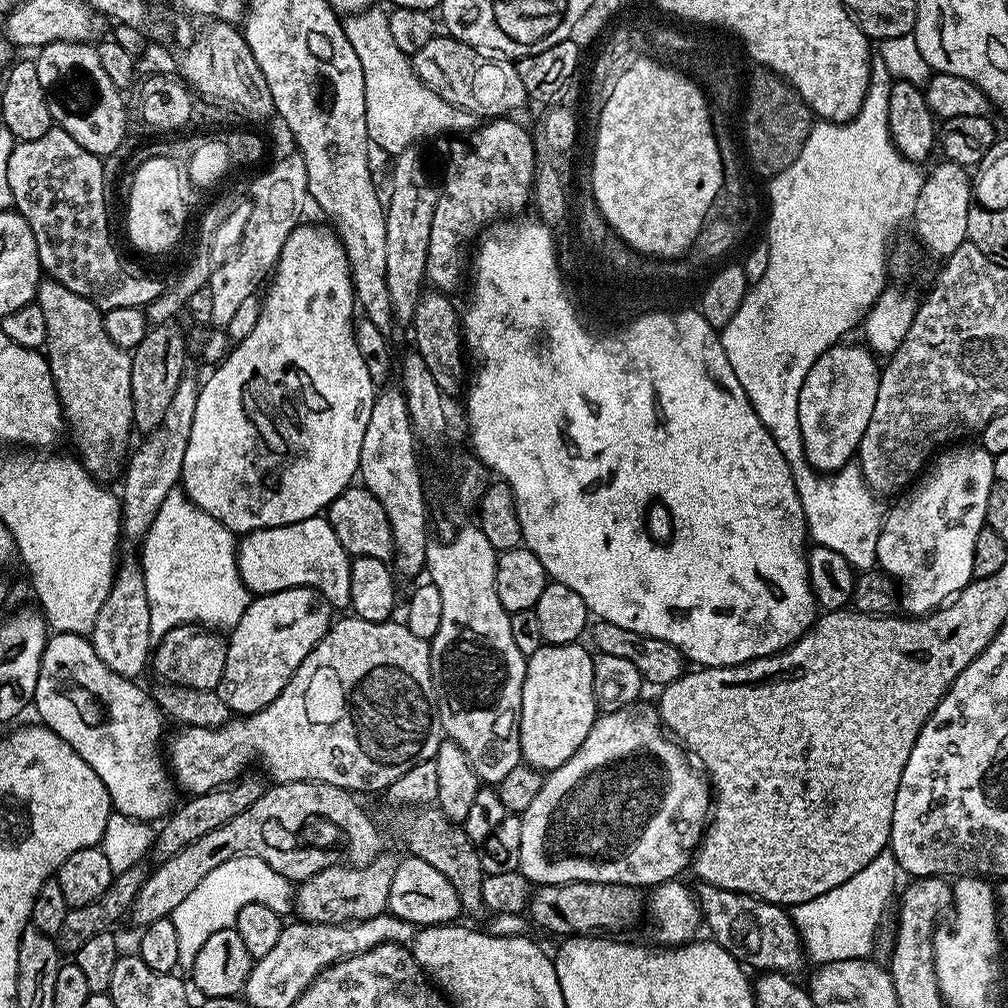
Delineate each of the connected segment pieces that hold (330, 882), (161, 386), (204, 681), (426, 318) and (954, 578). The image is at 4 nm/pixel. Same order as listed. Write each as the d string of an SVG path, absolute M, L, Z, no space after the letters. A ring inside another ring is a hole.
M384 850L368 864L335 864L332 868L314 874L309 880L299 881L294 892L295 915L301 921L312 924L344 924L351 920L385 915L388 912L390 882L394 882L397 863L397 857L392 857L388 850Z
M176 324L152 326L142 342L133 349L131 364L131 401L134 404L133 427L142 434L150 433L162 422L167 407L178 390L186 364L186 340Z
M184 624L181 628L170 630L155 645L150 657L150 668L161 676L159 679L163 683L210 692L219 689L224 681L227 653L228 645L219 631L207 626Z
M428 290L421 295L416 304L414 318L410 325L410 331L416 335L414 350L426 362L430 374L434 374L434 382L443 390L445 397L452 398L456 391L461 391L460 375L466 372L466 349L462 339L462 316L456 308L447 300L445 293L440 290Z
M952 446L947 450L941 451L939 455L931 461L930 467L899 497L900 500L893 508L887 509L884 517L884 525L878 534L878 546L876 547L876 563L882 572L887 572L893 581L898 585L898 604L909 617L926 616L930 612L935 612L937 608L949 603L963 588L973 580L972 571L974 570L974 542L978 534L986 527L986 497L990 495L992 485L996 483L994 478L994 462L992 455L979 446L973 448L960 448L964 446Z

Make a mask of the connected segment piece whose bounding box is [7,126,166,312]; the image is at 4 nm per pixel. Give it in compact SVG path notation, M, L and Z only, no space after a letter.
M54 126L42 138L21 140L13 146L7 167L10 191L13 194L15 211L30 222L30 230L34 230L34 238L38 242L38 258L40 267L51 279L62 282L66 290L74 290L74 294L82 294L94 306L109 312L114 306L134 306L144 308L152 299L166 288L165 282L147 280L146 277L131 276L124 269L116 248L112 245L112 232L108 229L108 200L104 197L104 164L99 156L90 154L66 130Z

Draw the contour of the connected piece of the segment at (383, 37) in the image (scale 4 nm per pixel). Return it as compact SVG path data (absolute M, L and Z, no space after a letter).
M369 7L349 15L343 21L346 38L362 62L366 83L366 130L369 143L395 156L413 147L421 136L432 130L438 134L466 134L479 127L480 118L462 107L456 107L435 94L416 73L411 59L394 42L385 9Z

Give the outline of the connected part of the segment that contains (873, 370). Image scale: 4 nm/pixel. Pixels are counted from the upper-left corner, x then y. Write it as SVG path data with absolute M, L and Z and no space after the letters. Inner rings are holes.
M833 343L810 366L810 374L806 374L806 382L802 382L802 390L798 394L798 426L804 439L804 453L810 466L821 474L831 474L847 464L853 463L859 453L862 434L866 434L866 426L870 426L870 414L874 414L874 402L878 399L881 365L876 365L877 357L863 343Z

